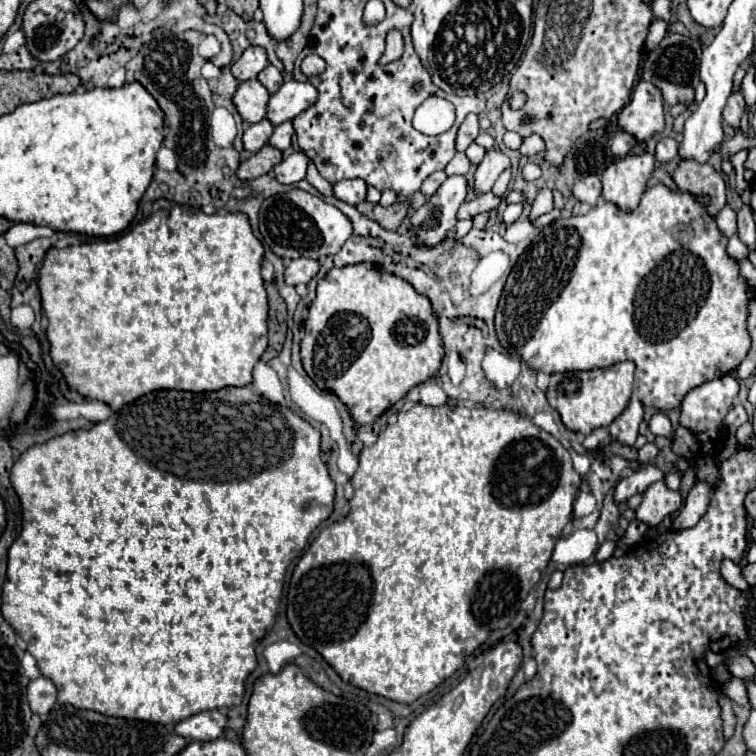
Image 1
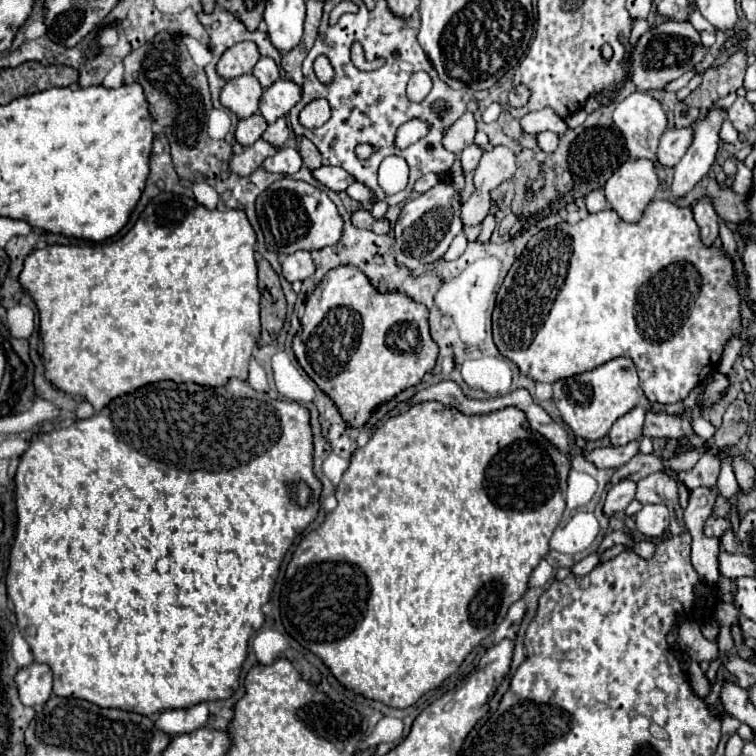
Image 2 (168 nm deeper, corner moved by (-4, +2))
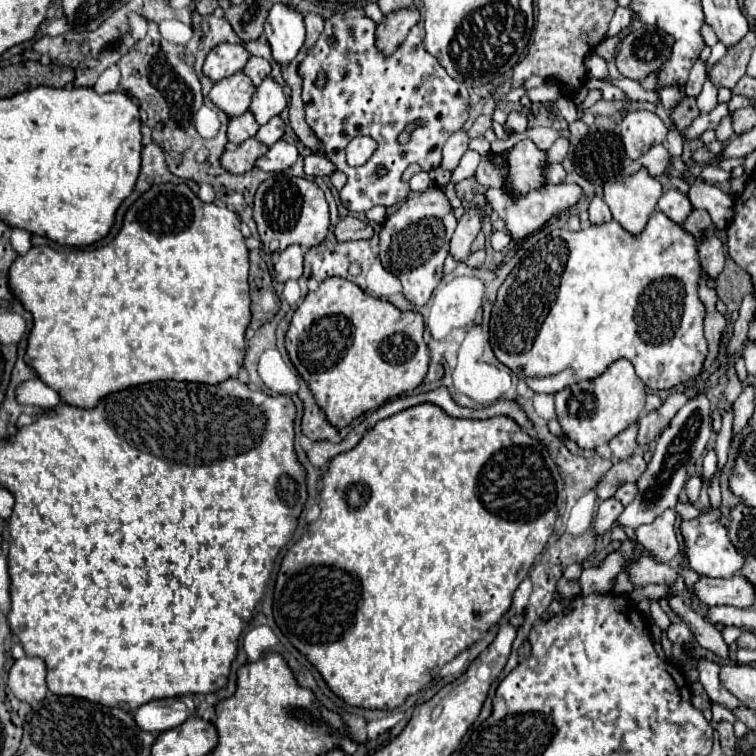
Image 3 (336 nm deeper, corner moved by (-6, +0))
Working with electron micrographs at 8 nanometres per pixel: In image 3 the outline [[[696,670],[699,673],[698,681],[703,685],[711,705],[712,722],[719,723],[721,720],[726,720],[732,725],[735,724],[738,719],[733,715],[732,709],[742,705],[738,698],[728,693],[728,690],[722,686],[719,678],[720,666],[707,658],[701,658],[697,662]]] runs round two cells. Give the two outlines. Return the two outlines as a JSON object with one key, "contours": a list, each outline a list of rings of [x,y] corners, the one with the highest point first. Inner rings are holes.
{"contours":[[[[701,658],[697,662],[696,670],[699,673],[698,681],[703,685],[708,699],[723,704],[729,710],[742,706],[740,700],[728,693],[728,690],[722,686],[719,678],[720,666],[717,663],[707,660],[707,658]]],[[[708,699],[709,704],[711,705],[712,710],[712,722],[719,723],[721,720],[726,720],[730,722],[732,725],[737,722],[737,717],[733,715],[733,711],[729,710],[729,708],[723,706],[723,704],[719,704],[718,702],[714,702],[711,699]]]]}

